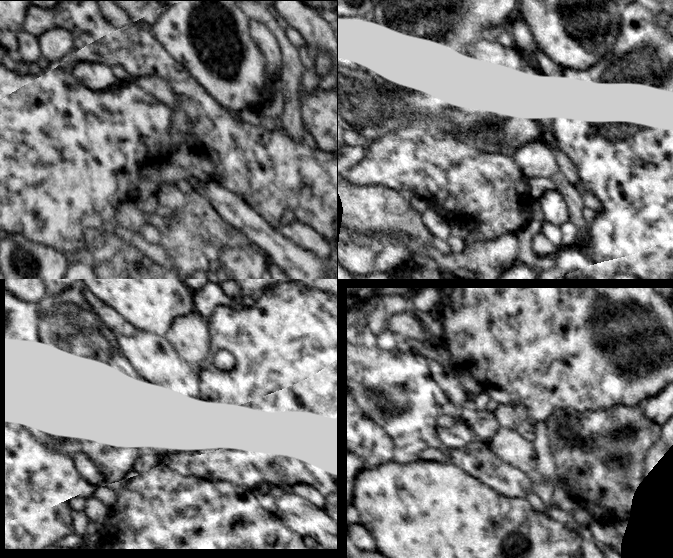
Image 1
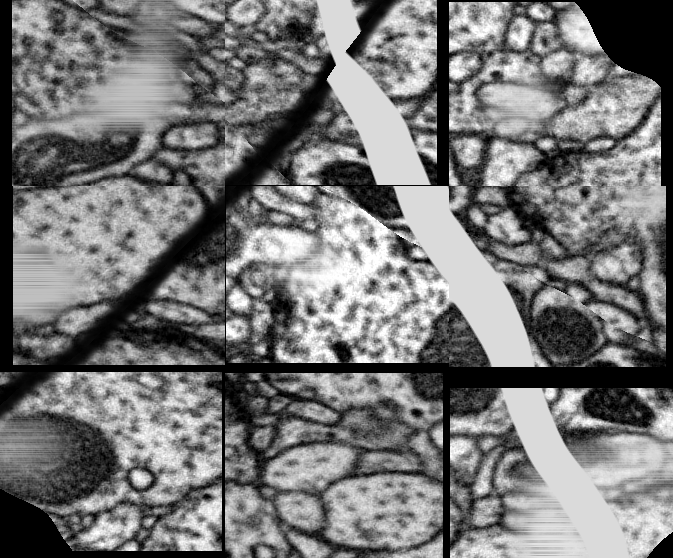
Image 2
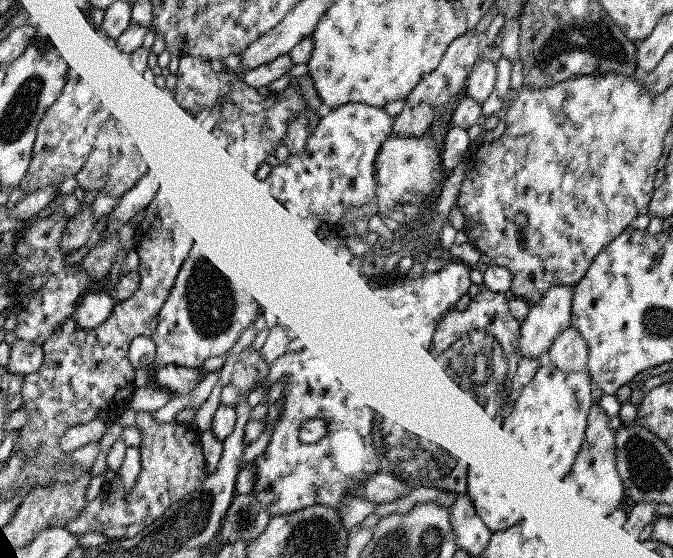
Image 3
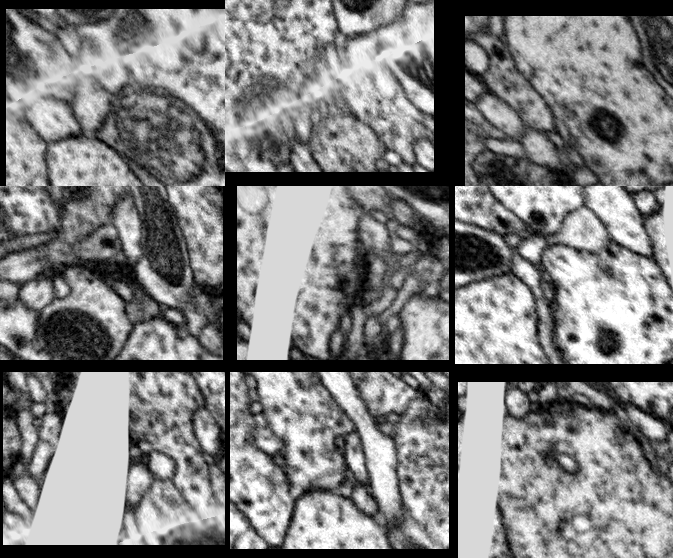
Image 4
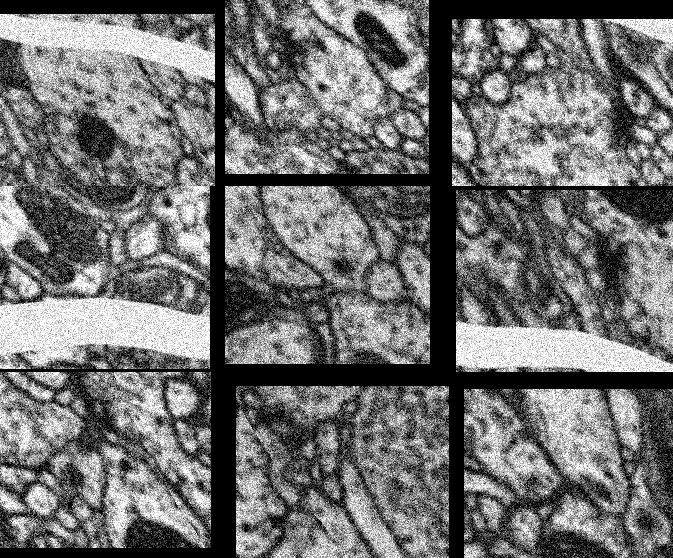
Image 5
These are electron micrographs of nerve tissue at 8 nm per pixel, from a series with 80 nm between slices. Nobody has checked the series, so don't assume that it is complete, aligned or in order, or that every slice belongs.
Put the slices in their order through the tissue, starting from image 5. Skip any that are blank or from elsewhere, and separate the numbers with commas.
5, 3, 4, 1, 2

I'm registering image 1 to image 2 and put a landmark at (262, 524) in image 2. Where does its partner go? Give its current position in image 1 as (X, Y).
(220, 351)

